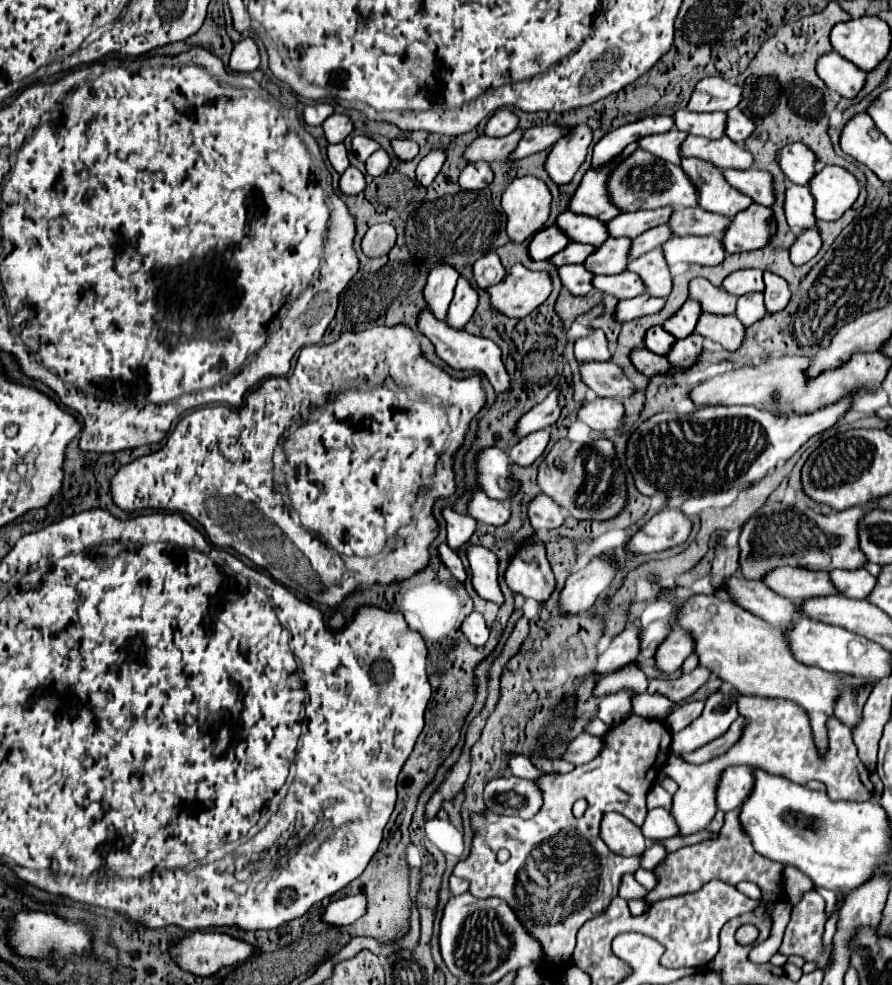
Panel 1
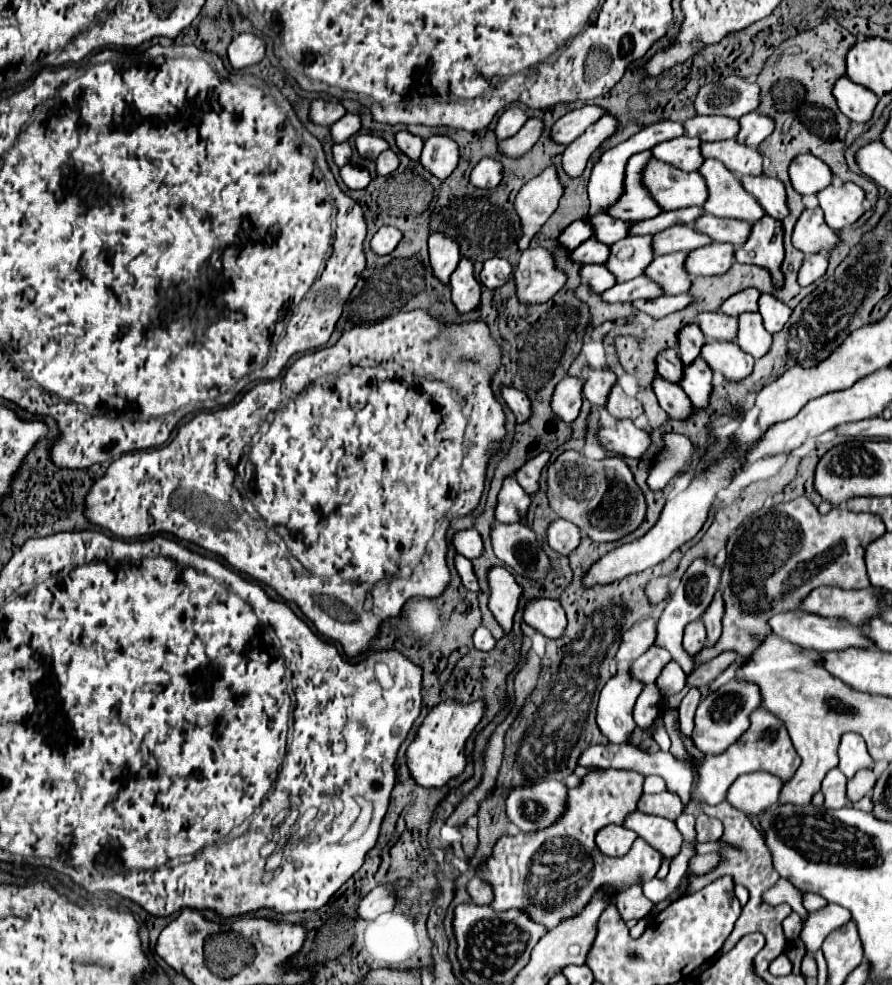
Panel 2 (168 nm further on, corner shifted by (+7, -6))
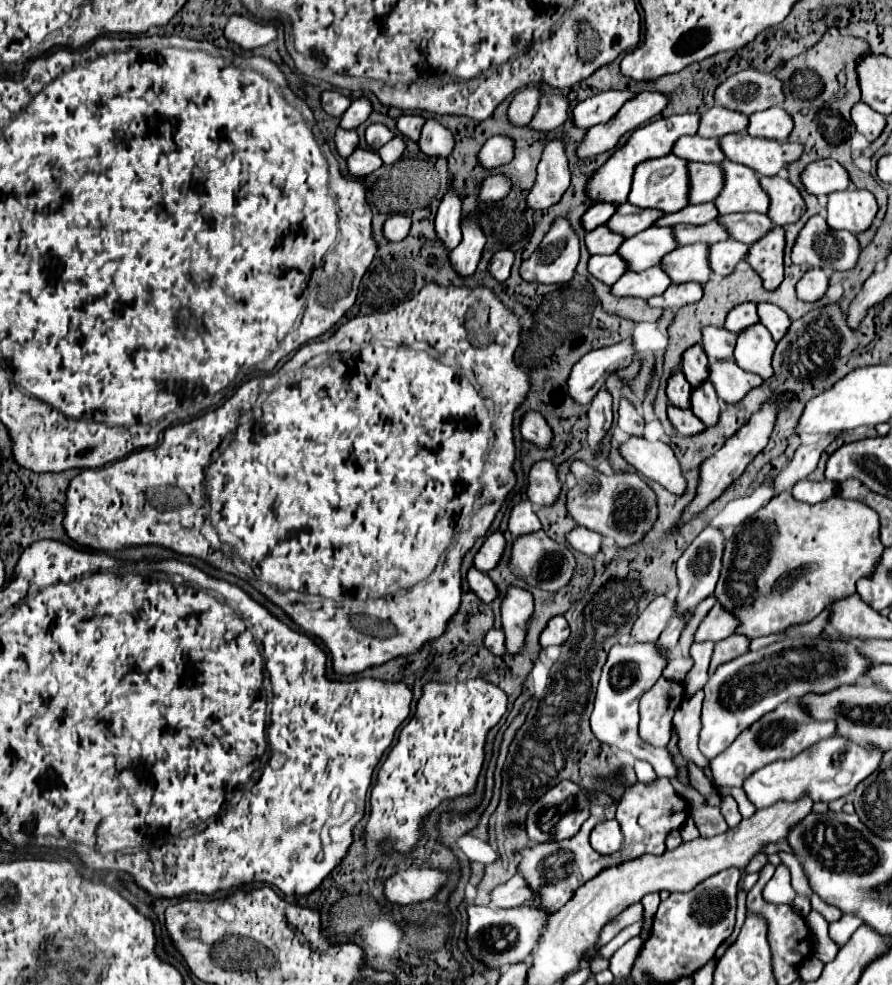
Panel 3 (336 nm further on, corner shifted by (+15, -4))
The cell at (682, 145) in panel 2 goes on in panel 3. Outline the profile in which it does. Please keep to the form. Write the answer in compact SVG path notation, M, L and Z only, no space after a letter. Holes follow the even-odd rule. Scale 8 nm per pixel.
M698 135L680 137L672 153L688 161L702 161L702 163L722 163L726 159L724 151L720 151L720 139L704 139Z

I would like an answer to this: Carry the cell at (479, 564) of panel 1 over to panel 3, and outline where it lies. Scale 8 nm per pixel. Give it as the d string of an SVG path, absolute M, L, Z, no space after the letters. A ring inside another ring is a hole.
M510 587L502 603L502 627L506 633L506 649L510 655L516 655L524 649L526 629L534 615L532 595L524 589Z

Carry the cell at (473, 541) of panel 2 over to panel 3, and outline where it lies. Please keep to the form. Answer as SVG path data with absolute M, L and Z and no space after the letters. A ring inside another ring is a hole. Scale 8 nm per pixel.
M490 533L482 545L482 549L478 551L478 555L474 557L474 567L488 573L494 567L498 567L502 555L506 549L506 539L502 533Z

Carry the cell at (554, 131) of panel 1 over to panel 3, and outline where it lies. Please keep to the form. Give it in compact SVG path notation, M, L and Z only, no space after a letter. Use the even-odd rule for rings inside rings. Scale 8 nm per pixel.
M602 91L574 107L574 111L572 111L574 123L584 129L604 123L604 121L612 119L616 115L616 111L620 111L620 107L628 99L634 99L634 97L636 97L636 93L632 93L632 91Z

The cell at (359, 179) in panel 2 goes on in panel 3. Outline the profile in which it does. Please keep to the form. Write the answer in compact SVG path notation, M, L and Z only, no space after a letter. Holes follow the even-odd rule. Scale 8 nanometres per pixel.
M356 149L348 157L348 173L356 175L356 177L366 177L380 167L382 167L382 159L380 159L380 155L376 155L376 151Z

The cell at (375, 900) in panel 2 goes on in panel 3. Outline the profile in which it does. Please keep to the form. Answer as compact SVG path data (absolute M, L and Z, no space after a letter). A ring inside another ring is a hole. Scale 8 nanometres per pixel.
M406 869L398 871L384 885L386 899L400 905L424 903L438 895L446 885L448 873L442 869Z

